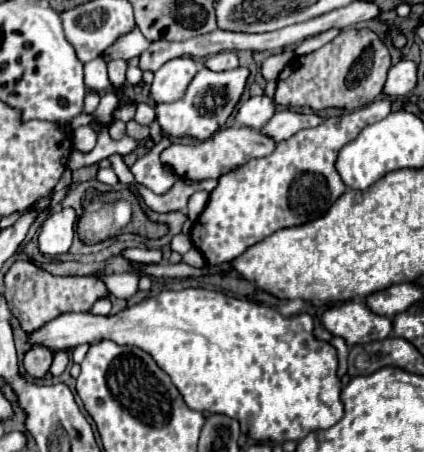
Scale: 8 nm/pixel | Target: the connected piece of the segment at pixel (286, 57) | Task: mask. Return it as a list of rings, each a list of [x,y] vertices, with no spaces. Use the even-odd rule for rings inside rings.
[[[283,50],[279,54],[273,54],[263,60],[261,64],[261,74],[265,80],[277,80],[277,76],[283,72],[283,68],[295,58],[293,50]]]

